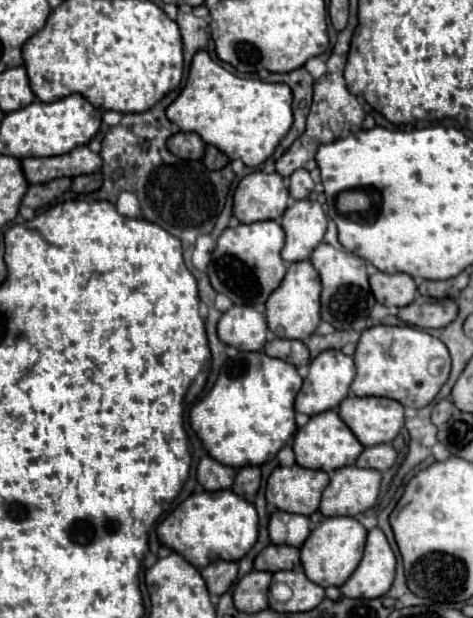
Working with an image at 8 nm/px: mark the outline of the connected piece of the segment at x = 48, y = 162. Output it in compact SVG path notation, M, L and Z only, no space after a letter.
M86 145L72 149L70 153L58 157L42 159L22 159L22 169L28 183L48 183L58 177L78 177L96 173L102 167L102 157L90 151Z

